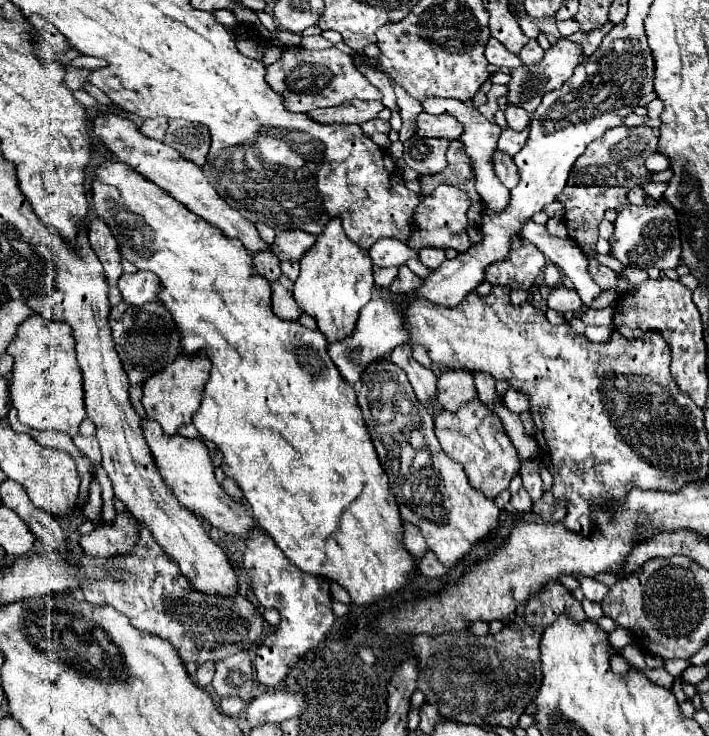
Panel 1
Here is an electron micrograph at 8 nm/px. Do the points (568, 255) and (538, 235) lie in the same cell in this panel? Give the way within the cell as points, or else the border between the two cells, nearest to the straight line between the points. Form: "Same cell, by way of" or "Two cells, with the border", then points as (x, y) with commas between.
Same cell, by way of (552, 249)

